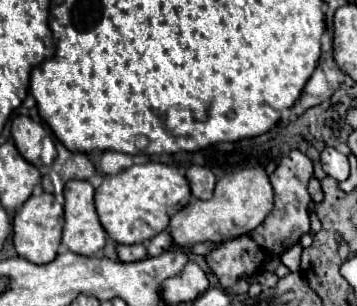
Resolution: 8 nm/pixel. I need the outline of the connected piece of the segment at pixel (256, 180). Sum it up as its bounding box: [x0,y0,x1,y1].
[169,168,273,248]

